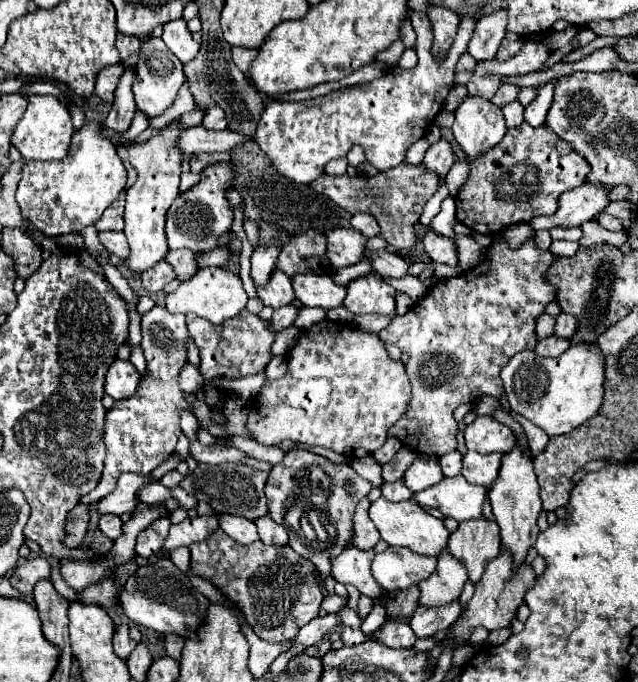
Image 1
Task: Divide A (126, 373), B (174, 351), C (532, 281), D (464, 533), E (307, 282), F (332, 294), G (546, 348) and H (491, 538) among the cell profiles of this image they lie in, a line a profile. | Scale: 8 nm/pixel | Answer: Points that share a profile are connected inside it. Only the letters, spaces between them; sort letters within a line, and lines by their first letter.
A
B
C
D H
E F
G

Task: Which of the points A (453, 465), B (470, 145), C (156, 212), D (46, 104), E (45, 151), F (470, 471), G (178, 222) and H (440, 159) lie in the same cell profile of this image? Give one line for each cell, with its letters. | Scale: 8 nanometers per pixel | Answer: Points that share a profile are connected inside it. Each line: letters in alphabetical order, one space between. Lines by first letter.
A
B
C
D E
F
G
H

